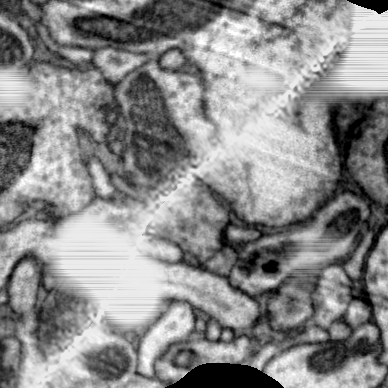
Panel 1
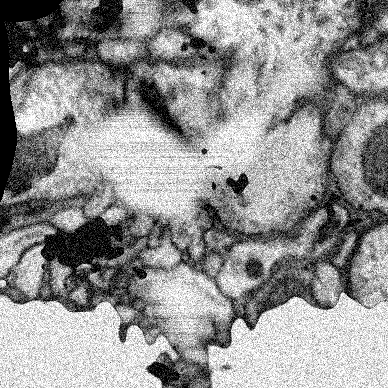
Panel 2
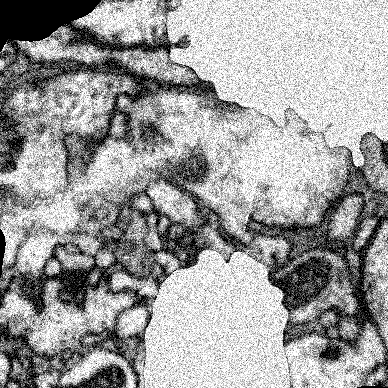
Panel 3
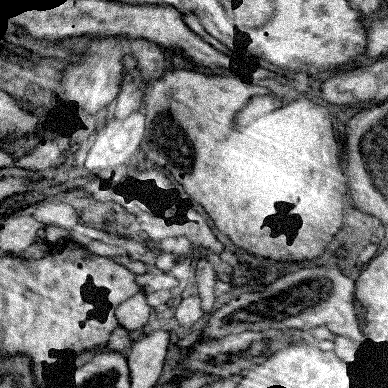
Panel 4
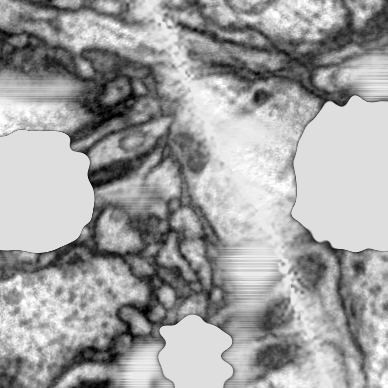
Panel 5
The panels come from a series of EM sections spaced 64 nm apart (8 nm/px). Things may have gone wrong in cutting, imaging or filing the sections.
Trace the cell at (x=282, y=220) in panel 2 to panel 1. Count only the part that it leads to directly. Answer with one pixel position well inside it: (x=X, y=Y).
(x=279, y=177)

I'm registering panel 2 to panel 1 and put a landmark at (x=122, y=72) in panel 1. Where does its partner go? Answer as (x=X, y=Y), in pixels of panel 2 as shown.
(x=120, y=69)

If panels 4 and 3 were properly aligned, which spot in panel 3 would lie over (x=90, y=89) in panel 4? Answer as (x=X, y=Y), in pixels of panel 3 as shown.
(x=80, y=109)

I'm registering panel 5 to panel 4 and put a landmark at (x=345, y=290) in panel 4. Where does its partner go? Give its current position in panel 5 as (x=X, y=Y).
(x=329, y=276)

